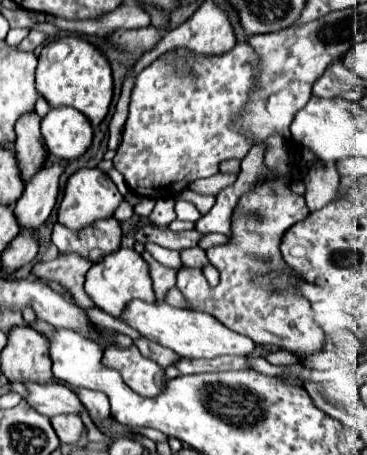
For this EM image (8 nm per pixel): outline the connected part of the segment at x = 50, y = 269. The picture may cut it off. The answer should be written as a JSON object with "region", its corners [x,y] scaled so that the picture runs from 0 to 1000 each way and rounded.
{"region":[[[188,554],[188,558],[161,558],[144,571],[128,576],[101,576],[90,585],[90,607],[106,615],[155,615],[166,620],[204,655],[204,664],[221,677],[248,677],[253,664],[237,651],[226,624],[232,624],[232,602],[248,589],[248,576],[237,567]]]}

